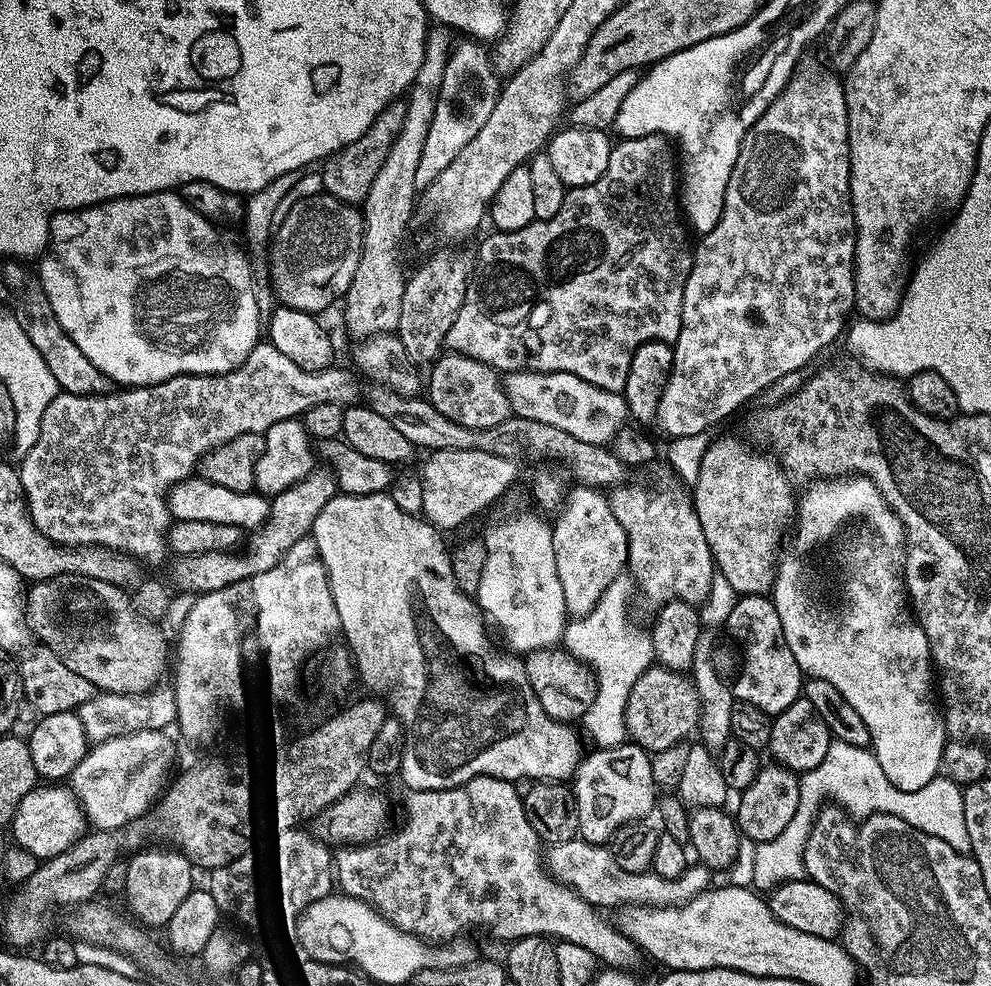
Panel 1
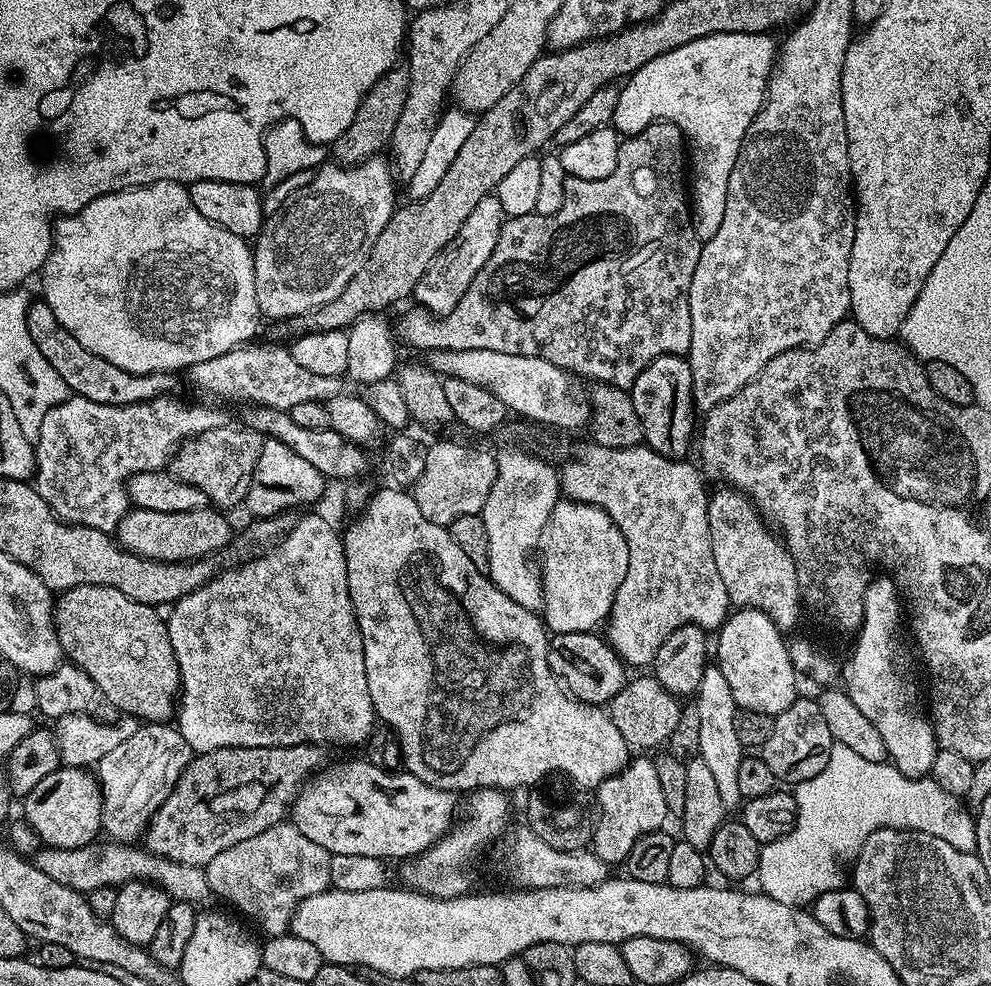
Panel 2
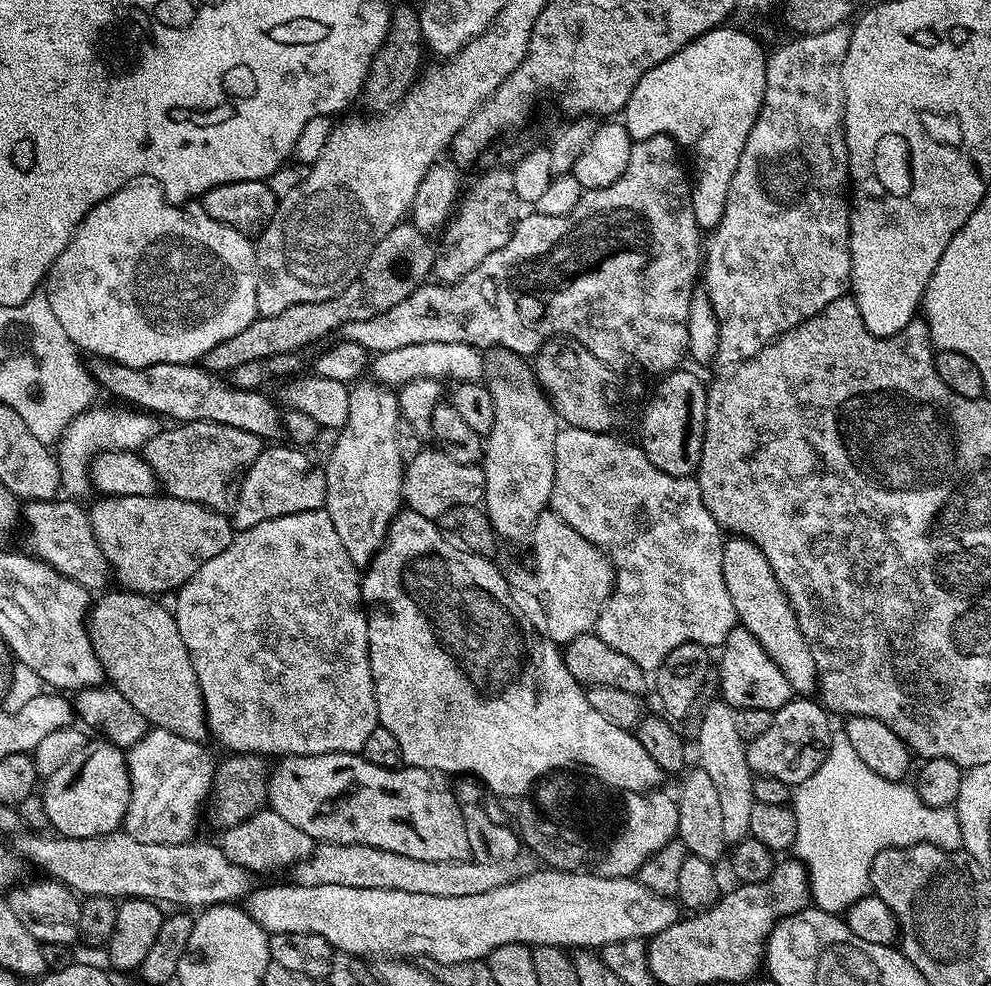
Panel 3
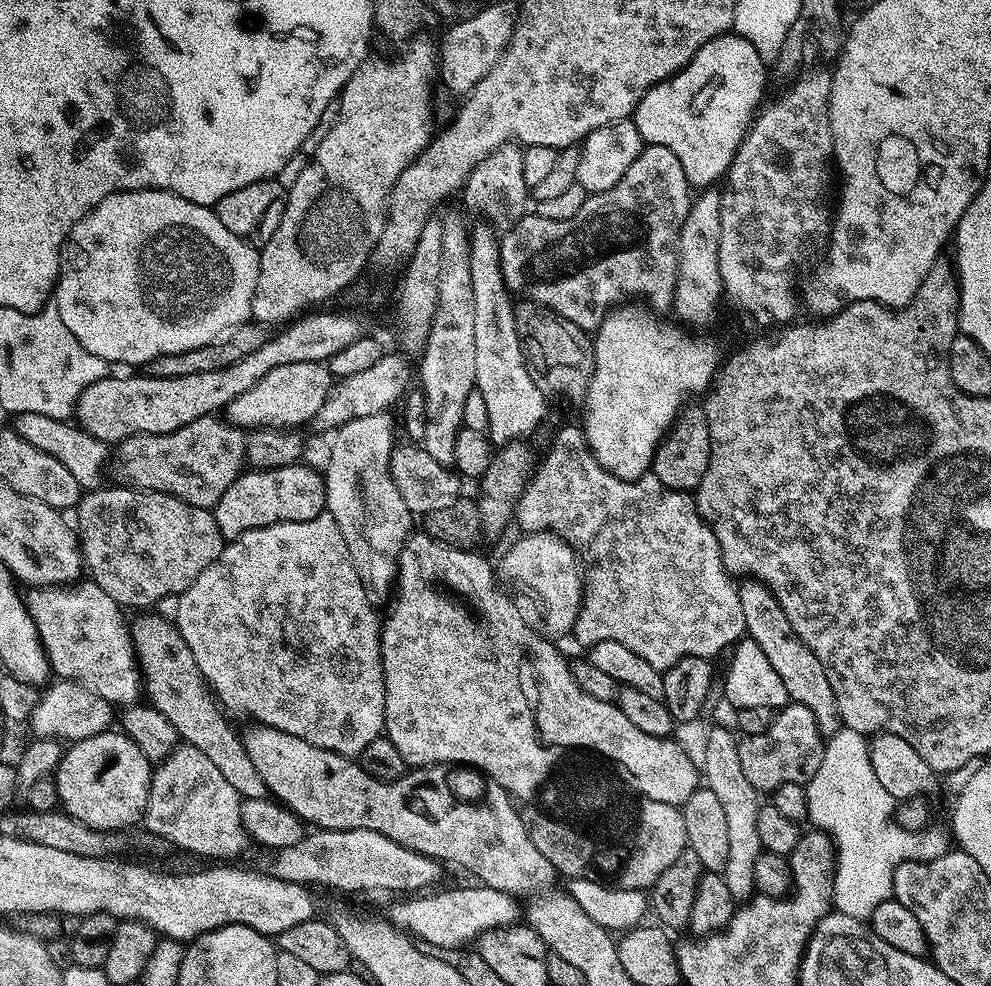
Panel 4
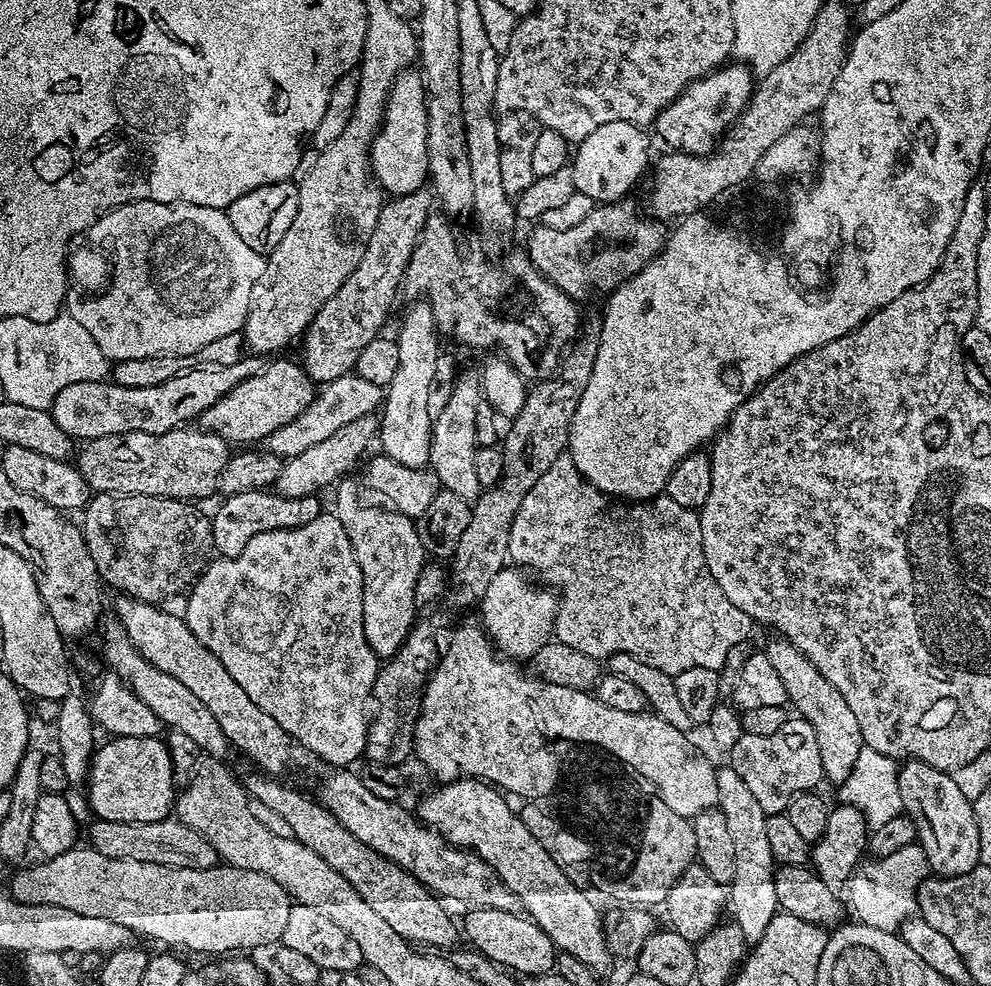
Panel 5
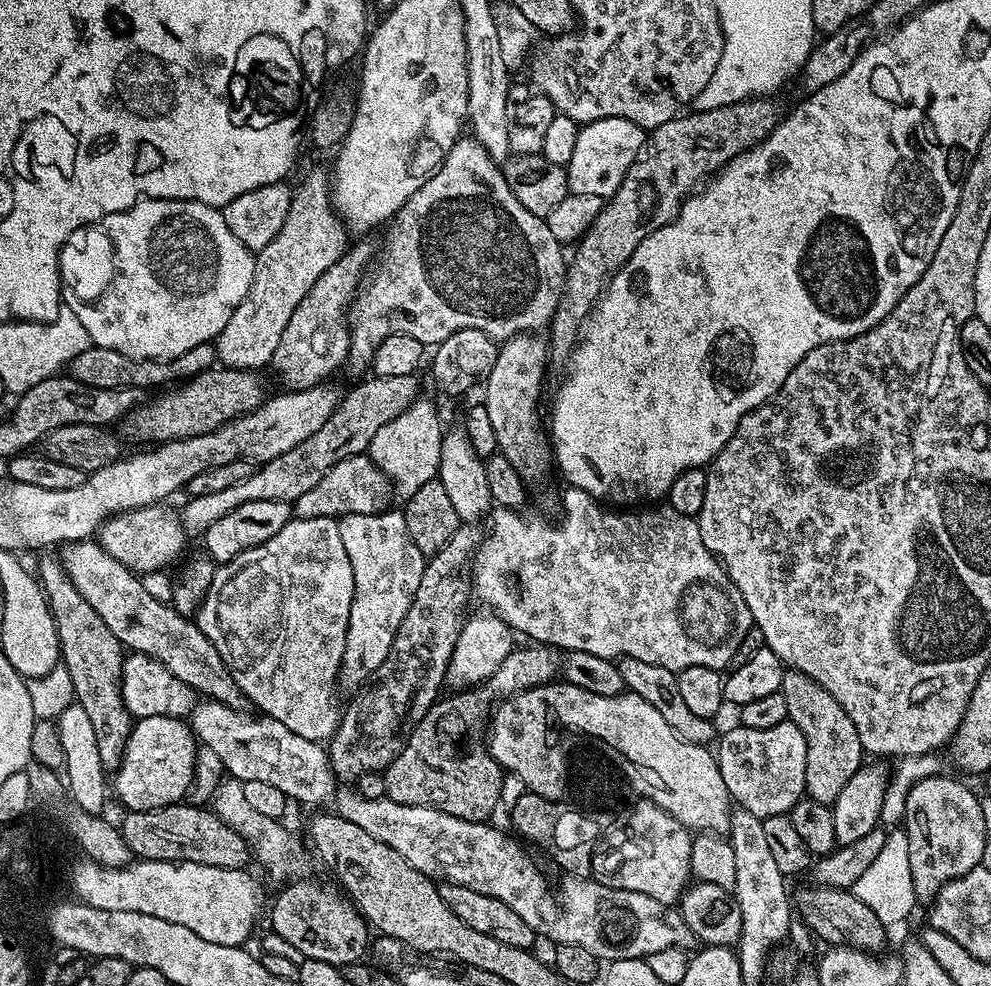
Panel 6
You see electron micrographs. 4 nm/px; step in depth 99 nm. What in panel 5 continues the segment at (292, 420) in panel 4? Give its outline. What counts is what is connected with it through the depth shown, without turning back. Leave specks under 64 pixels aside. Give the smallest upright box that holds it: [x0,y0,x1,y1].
[198,358,318,446]

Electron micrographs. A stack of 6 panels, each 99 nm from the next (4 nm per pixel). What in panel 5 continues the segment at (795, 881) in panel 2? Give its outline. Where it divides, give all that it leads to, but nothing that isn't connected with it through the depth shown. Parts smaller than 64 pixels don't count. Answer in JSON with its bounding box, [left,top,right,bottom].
[846,843,929,932]

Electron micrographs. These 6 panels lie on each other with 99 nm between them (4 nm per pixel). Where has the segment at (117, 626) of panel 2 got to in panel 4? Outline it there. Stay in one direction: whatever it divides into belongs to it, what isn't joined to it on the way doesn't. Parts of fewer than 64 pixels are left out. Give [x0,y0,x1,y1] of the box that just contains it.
[130,614,270,800]

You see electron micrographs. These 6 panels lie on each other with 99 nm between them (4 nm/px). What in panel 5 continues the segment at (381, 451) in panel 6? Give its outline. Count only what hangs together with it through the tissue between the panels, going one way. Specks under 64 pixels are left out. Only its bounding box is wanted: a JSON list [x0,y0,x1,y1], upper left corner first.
[378,298,442,468]

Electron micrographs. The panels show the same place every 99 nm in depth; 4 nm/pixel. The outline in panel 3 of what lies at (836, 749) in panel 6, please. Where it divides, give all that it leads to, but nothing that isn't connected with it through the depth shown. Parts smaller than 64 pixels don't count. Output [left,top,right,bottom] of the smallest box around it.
[722,536,818,697]

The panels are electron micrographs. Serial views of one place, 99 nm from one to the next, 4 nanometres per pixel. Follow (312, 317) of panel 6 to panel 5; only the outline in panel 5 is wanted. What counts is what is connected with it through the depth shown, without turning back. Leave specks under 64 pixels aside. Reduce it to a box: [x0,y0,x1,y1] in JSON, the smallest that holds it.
[299,190,434,386]

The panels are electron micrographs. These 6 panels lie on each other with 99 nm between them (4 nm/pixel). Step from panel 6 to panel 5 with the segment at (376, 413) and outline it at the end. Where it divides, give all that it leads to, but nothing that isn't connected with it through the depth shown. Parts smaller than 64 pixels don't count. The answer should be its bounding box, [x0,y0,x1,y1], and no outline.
[274,415,378,498]

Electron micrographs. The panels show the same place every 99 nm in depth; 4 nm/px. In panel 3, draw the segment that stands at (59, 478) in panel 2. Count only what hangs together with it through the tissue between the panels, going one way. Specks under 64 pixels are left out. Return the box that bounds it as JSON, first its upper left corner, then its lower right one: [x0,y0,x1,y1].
[54,406,162,498]

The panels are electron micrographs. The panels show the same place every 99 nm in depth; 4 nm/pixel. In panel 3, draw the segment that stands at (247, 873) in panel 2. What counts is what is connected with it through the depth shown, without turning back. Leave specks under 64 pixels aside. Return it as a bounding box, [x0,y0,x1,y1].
[222,806,314,873]

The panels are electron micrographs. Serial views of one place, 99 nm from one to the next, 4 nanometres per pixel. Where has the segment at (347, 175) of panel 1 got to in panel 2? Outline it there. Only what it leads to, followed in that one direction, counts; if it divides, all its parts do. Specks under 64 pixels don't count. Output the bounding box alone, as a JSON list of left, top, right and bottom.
[330,66,410,166]

